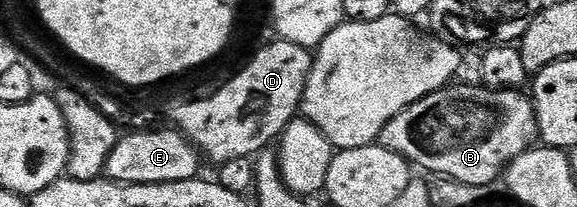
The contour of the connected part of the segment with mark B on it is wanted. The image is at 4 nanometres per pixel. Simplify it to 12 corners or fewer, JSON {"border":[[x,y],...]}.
{"border":[[441,87],[381,146],[489,188],[535,146],[518,89]]}

